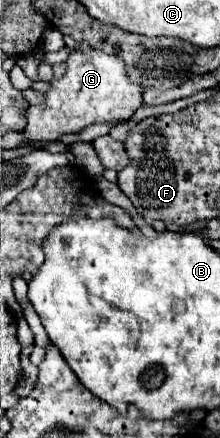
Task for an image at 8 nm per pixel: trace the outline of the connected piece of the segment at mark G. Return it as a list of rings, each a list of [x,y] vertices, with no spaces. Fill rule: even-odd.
[[[100,49],[72,51],[68,57],[68,69],[46,93],[46,103],[32,105],[26,111],[28,125],[24,129],[26,143],[56,143],[62,135],[80,133],[94,123],[126,121],[142,105],[142,87],[132,83],[124,71],[124,61],[116,55],[108,55]]]

